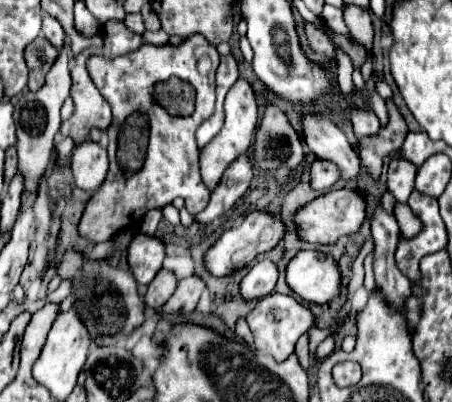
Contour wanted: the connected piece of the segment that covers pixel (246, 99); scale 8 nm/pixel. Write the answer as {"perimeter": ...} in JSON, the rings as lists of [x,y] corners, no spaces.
{"perimeter":[[[239,78],[233,88],[229,90],[225,102],[225,126],[219,134],[219,138],[215,138],[213,144],[205,146],[199,154],[199,166],[201,166],[201,176],[203,176],[203,182],[209,190],[213,190],[213,186],[217,186],[221,174],[223,174],[223,168],[225,164],[233,162],[233,158],[237,158],[239,154],[247,152],[251,142],[253,142],[253,134],[255,134],[255,128],[257,128],[257,122],[259,122],[259,108],[257,108],[257,100],[255,100],[255,92],[251,88],[251,84],[245,80],[245,78]]]}

